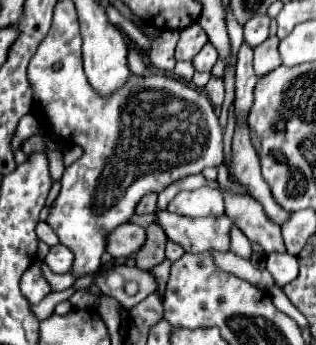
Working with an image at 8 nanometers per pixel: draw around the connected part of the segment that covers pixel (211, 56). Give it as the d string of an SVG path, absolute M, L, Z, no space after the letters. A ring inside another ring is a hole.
M209 42L201 48L201 52L193 58L193 66L195 70L201 70L201 72L211 72L211 68L215 66L217 62L217 50L215 46L211 46Z

